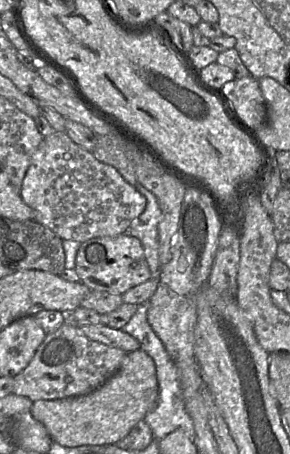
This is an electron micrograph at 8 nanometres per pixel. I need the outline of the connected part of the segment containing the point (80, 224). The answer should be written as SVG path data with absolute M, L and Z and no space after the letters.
M60 131L44 137L33 154L20 195L25 204L34 211L35 221L51 229L63 240L81 243L96 237L125 233L146 206L145 197L126 182L113 166L100 162L92 152L72 141L66 132Z

